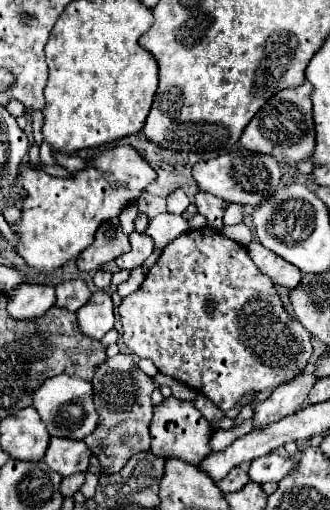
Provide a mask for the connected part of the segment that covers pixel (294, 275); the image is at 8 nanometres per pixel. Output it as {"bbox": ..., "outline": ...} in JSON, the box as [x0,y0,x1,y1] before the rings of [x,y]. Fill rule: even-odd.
{"bbox":[247,242,301,288],"outline":[[[251,242],[247,248],[251,260],[255,262],[255,266],[259,268],[261,274],[269,276],[273,280],[273,284],[285,286],[285,288],[295,288],[301,282],[301,270],[295,270],[295,266],[291,266],[291,262],[279,258],[277,254],[271,254],[271,250],[267,250],[261,242]]]}

